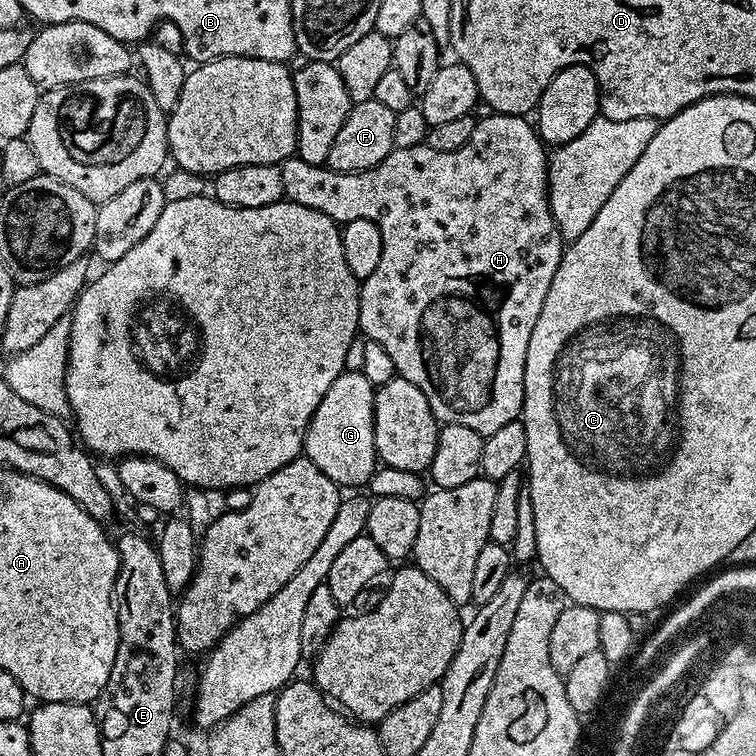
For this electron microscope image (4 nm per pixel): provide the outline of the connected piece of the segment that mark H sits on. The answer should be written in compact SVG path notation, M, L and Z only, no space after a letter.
M501 112L487 115L481 115L477 119L474 134L470 134L470 142L466 142L462 150L434 150L427 142L410 146L408 149L393 147L392 153L382 158L378 166L365 172L334 172L325 165L302 162L299 158L285 160L279 165L285 201L298 206L310 206L312 212L326 214L328 219L341 225L349 224L358 218L366 218L374 222L378 230L382 230L382 258L374 269L374 274L370 274L370 278L360 284L359 331L388 355L388 360L396 367L398 375L414 382L414 386L418 386L418 390L426 394L426 402L430 402L430 410L440 424L470 426L470 430L478 430L483 437L494 434L494 430L506 426L506 422L517 419L523 413L526 350L530 346L530 334L534 334L534 322L538 322L538 314L542 314L542 302L546 302L546 294L550 294L550 282L554 282L554 274L558 274L558 266L562 262L566 247L566 241L558 230L548 201L550 156L539 132L522 116Z

